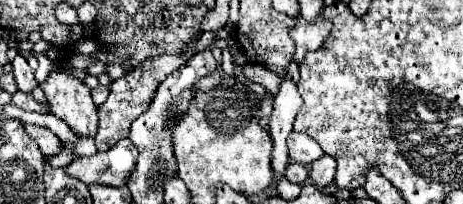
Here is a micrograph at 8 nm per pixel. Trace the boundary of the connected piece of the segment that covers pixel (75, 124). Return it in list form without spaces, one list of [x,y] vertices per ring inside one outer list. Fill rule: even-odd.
[[[63,59],[57,67],[59,69],[39,85],[51,103],[51,113],[65,121],[75,135],[95,137],[97,107],[91,99],[89,87],[69,73],[69,59]]]

